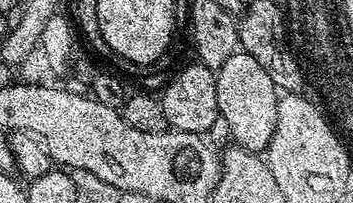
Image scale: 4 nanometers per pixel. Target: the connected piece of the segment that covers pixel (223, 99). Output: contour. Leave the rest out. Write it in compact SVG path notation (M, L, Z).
M238 53L221 65L215 76L215 84L219 113L222 122L227 122L227 127L235 138L232 140L246 151L266 152L277 125L281 98L270 73L261 65L261 61L246 53Z

